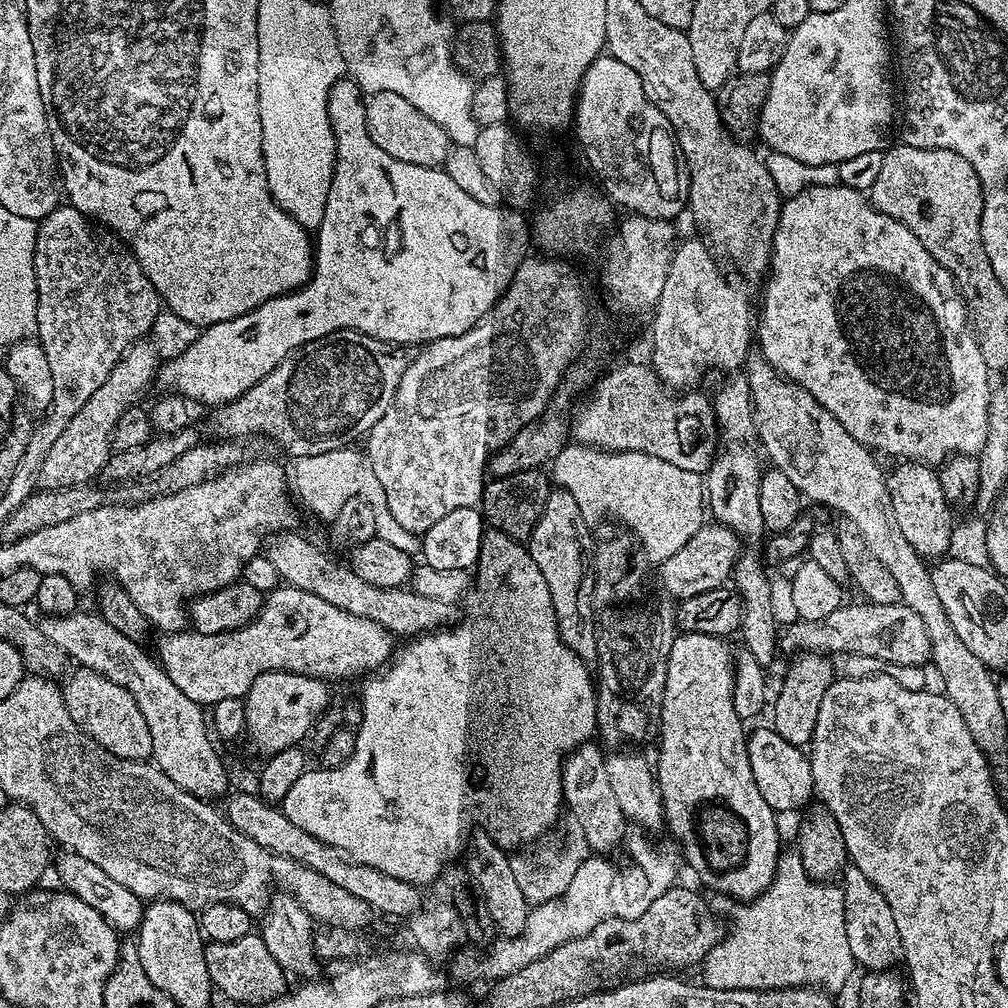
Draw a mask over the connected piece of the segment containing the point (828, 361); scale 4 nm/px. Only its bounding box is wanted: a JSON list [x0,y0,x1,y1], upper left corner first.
[754,183,994,466]

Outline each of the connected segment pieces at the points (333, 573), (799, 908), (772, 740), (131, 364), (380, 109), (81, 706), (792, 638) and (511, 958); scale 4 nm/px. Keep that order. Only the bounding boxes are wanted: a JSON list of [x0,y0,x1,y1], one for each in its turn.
[[266,530,453,638],[703,851,854,994],[747,726,813,814],[38,338,162,488],[364,92,450,167],[62,668,152,761],[778,602,932,669],[450,830,683,982]]

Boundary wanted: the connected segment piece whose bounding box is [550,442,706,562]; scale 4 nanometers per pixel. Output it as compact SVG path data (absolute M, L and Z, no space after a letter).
M572 442L550 461L551 468L550 476L555 487L566 489L574 502L578 502L578 510L582 510L582 518L586 518L589 525L599 525L603 516L613 516L616 519L613 521L634 534L641 549L648 548L653 561L678 554L678 550L682 550L682 546L686 546L706 522L706 484L701 473L681 470L679 466L672 466L670 462L645 452L606 452Z

